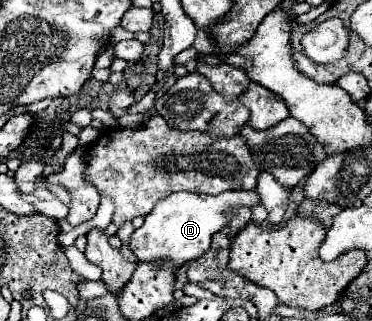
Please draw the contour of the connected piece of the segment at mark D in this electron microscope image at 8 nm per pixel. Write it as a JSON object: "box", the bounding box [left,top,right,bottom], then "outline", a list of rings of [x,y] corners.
{"box":[129,191,259,269],"outline":[[[229,191],[217,197],[211,195],[195,195],[195,193],[173,193],[167,199],[159,201],[155,209],[145,217],[143,227],[135,229],[129,241],[129,249],[137,257],[139,263],[161,263],[173,265],[179,269],[181,265],[199,259],[209,251],[211,235],[221,231],[229,219],[225,211],[233,205],[253,207],[259,201],[255,191]]]}

